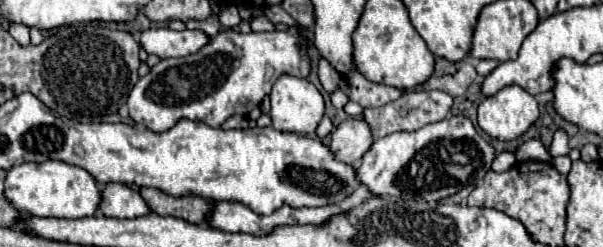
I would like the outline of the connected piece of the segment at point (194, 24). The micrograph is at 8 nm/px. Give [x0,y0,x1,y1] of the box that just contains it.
[186,16,220,36]

